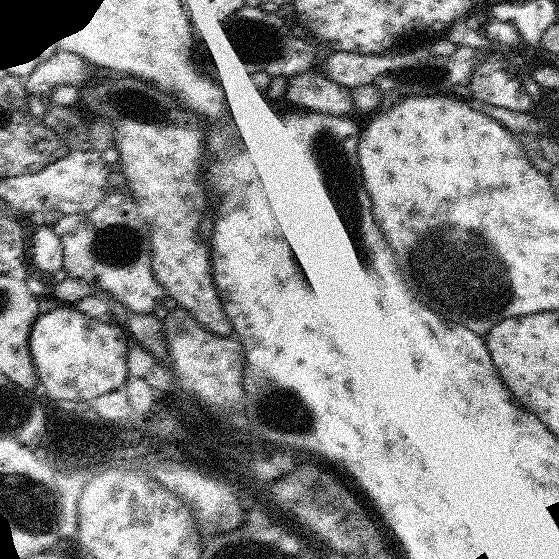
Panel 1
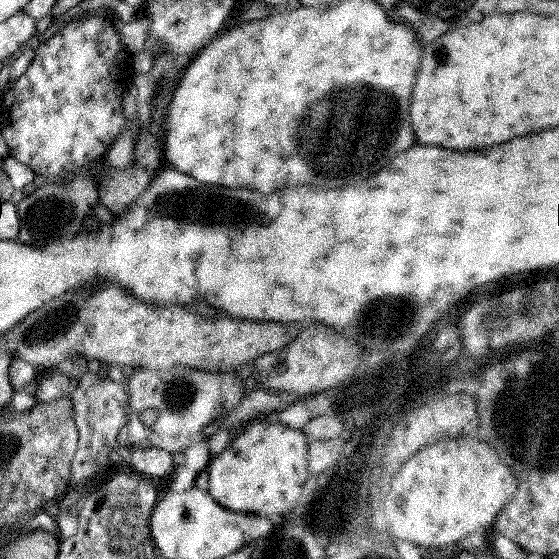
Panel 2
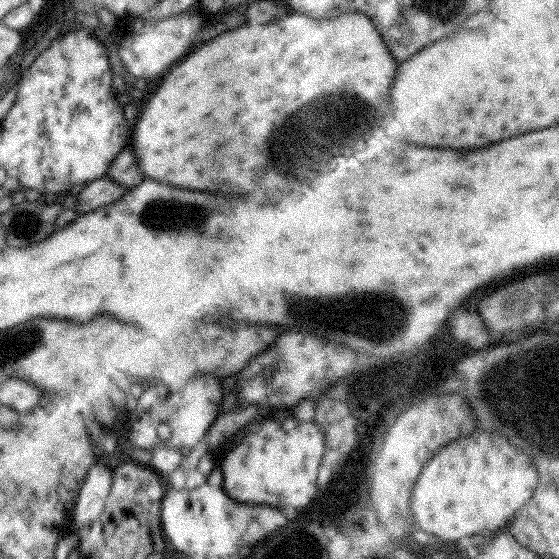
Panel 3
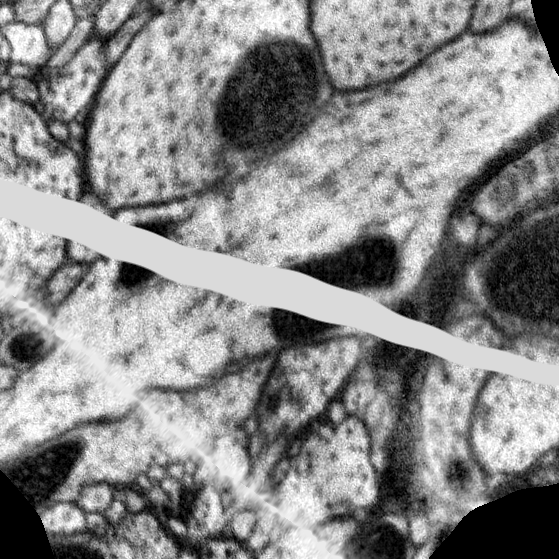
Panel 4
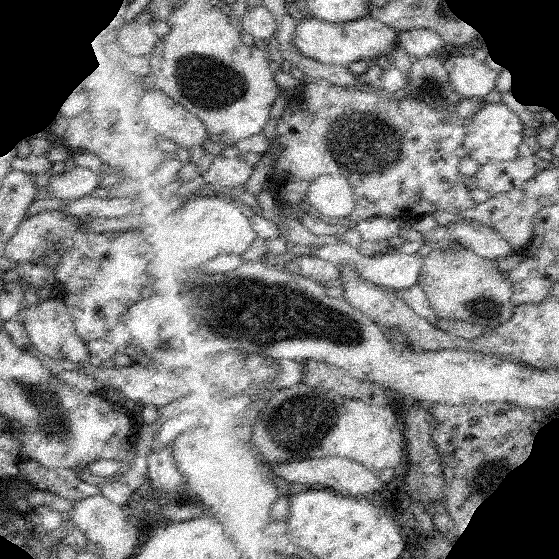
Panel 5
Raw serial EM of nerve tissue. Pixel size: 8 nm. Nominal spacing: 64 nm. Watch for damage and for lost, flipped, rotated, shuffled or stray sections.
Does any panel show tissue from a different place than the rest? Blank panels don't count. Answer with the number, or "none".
5

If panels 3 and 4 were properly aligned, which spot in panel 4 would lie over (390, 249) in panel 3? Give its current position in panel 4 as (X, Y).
(364, 190)

